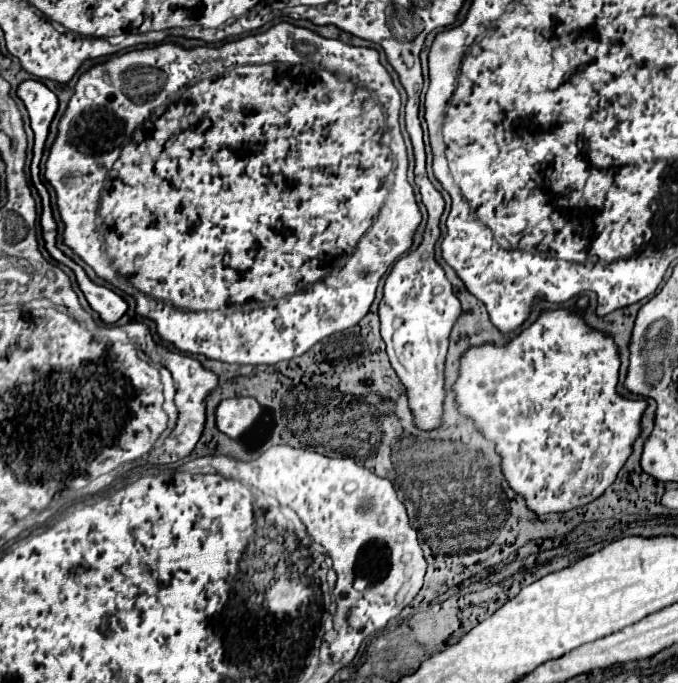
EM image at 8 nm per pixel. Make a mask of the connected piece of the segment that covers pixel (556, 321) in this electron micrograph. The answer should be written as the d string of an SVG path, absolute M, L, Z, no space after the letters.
M581 296L575 304L575 308L559 308L559 310L543 310L539 314L539 318L525 328L523 332L519 332L511 342L503 344L503 346L495 346L491 342L481 344L481 346L471 346L459 360L459 378L453 384L453 392L455 392L455 400L459 406L459 414L471 418L477 426L477 432L489 440L495 446L495 452L501 458L501 472L509 484L509 488L525 498L525 504L531 512L535 512L537 516L541 514L551 514L551 512L567 512L585 504L591 504L593 500L597 500L617 478L619 470L625 466L627 458L633 452L633 442L639 438L641 434L641 418L643 412L647 410L647 402L643 400L629 400L623 398L617 392L617 378L619 378L619 366L621 366L621 356L619 356L619 348L613 340L613 336L609 332L591 328L585 322L585 308L589 306L589 298Z

